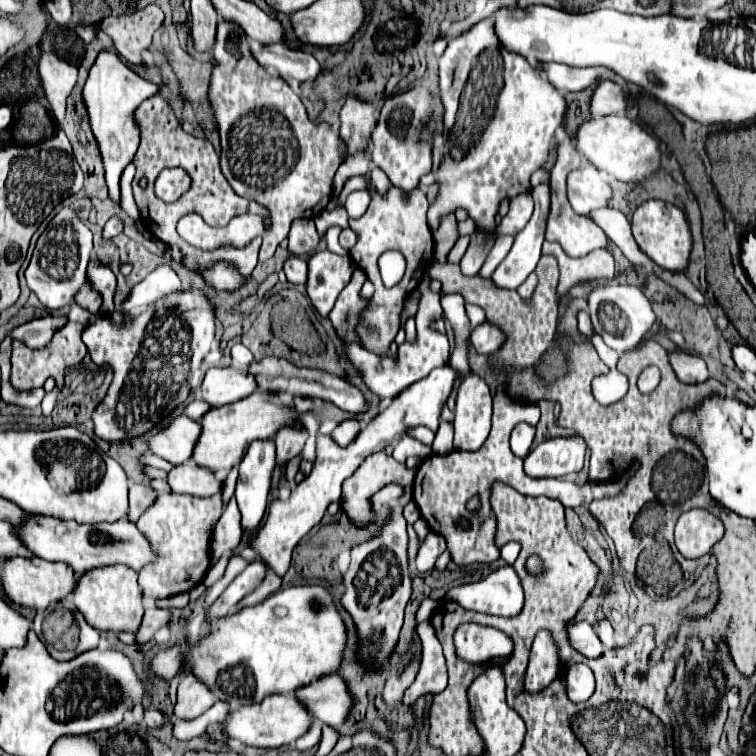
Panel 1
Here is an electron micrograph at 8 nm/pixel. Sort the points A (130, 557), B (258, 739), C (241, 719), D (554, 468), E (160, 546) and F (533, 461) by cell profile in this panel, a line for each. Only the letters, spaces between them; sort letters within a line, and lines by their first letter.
A
B C
D F
E

